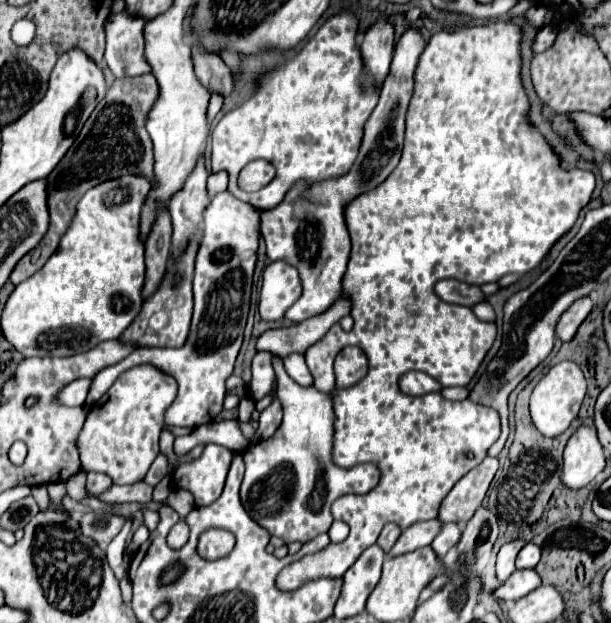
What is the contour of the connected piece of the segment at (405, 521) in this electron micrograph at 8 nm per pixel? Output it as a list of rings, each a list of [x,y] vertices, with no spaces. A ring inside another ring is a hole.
[[[511,20],[507,22],[493,22],[493,24],[485,24],[485,26],[471,26],[471,28],[463,28],[459,32],[437,32],[431,36],[421,60],[419,60],[419,68],[415,74],[415,94],[411,100],[411,108],[407,114],[407,134],[405,134],[405,146],[403,146],[403,158],[399,162],[399,166],[395,168],[395,172],[391,172],[391,176],[381,182],[377,188],[363,192],[361,196],[357,196],[355,200],[351,200],[345,206],[345,224],[351,236],[351,256],[349,256],[349,264],[343,276],[343,284],[341,284],[341,298],[351,298],[351,316],[355,318],[355,324],[349,332],[345,332],[339,324],[335,324],[327,336],[323,340],[315,343],[304,356],[307,358],[307,366],[313,374],[315,386],[325,392],[325,394],[333,394],[333,412],[335,412],[335,422],[333,422],[333,462],[341,468],[351,468],[355,464],[363,464],[363,462],[373,462],[379,466],[381,470],[381,484],[377,484],[371,492],[363,494],[363,496],[341,496],[339,500],[333,502],[331,506],[331,514],[335,520],[343,520],[347,524],[351,524],[351,534],[347,536],[345,542],[335,544],[335,546],[325,546],[321,552],[309,554],[293,564],[289,564],[279,576],[277,576],[277,588],[285,590],[285,592],[295,592],[297,588],[301,588],[301,584],[307,584],[309,580],[321,580],[321,578],[343,578],[343,574],[357,562],[357,558],[361,556],[361,550],[369,548],[371,544],[377,542],[379,532],[383,530],[383,526],[387,522],[395,522],[401,528],[407,528],[415,522],[423,522],[423,520],[431,520],[437,518],[441,500],[451,492],[451,488],[477,464],[483,462],[483,458],[487,456],[487,450],[491,448],[491,444],[499,438],[501,434],[501,422],[499,422],[499,412],[495,408],[489,406],[477,406],[473,402],[453,402],[443,398],[441,392],[431,392],[425,396],[407,396],[399,390],[399,378],[409,372],[409,370],[419,370],[425,372],[429,376],[433,376],[435,380],[439,380],[445,386],[467,386],[473,376],[477,374],[485,354],[491,350],[495,338],[497,338],[497,326],[493,326],[491,322],[481,322],[477,320],[477,316],[473,314],[471,308],[465,306],[453,306],[443,302],[437,294],[435,294],[435,284],[441,278],[457,278],[457,280],[465,280],[469,284],[487,284],[487,282],[497,282],[501,280],[505,274],[517,272],[517,274],[525,274],[533,268],[537,268],[541,264],[541,260],[549,254],[549,250],[553,248],[553,244],[567,234],[573,224],[579,218],[579,212],[589,204],[591,194],[595,190],[595,176],[589,170],[581,170],[581,168],[571,168],[565,170],[561,168],[559,156],[555,154],[555,150],[551,148],[551,144],[545,140],[545,136],[535,130],[529,122],[529,98],[527,92],[521,84],[521,40],[523,40],[523,28]],[[345,346],[359,346],[369,362],[369,370],[367,376],[361,378],[357,384],[353,384],[351,388],[335,388],[335,372],[333,372],[333,360],[335,356],[345,348]],[[467,450],[471,450],[475,456],[473,460],[469,460],[465,454]]]

